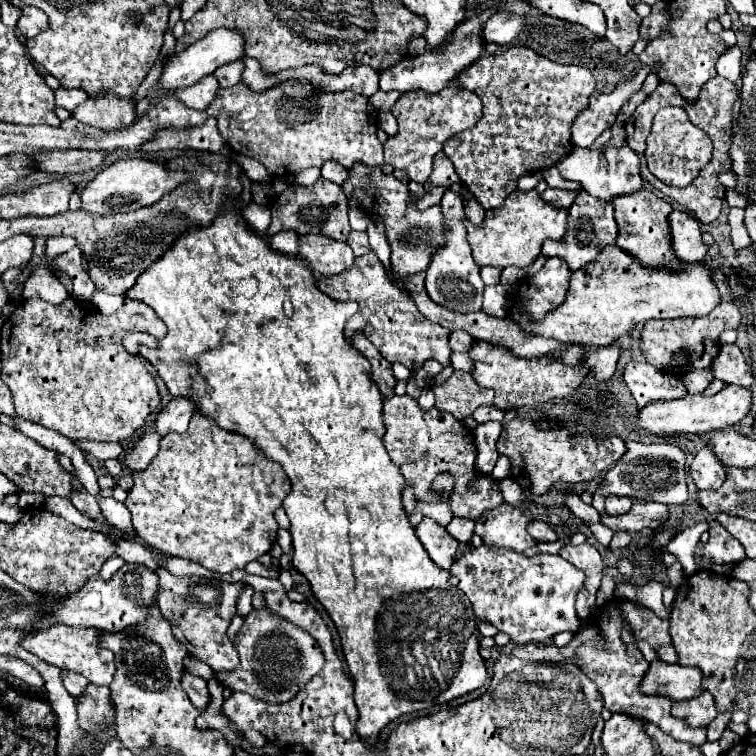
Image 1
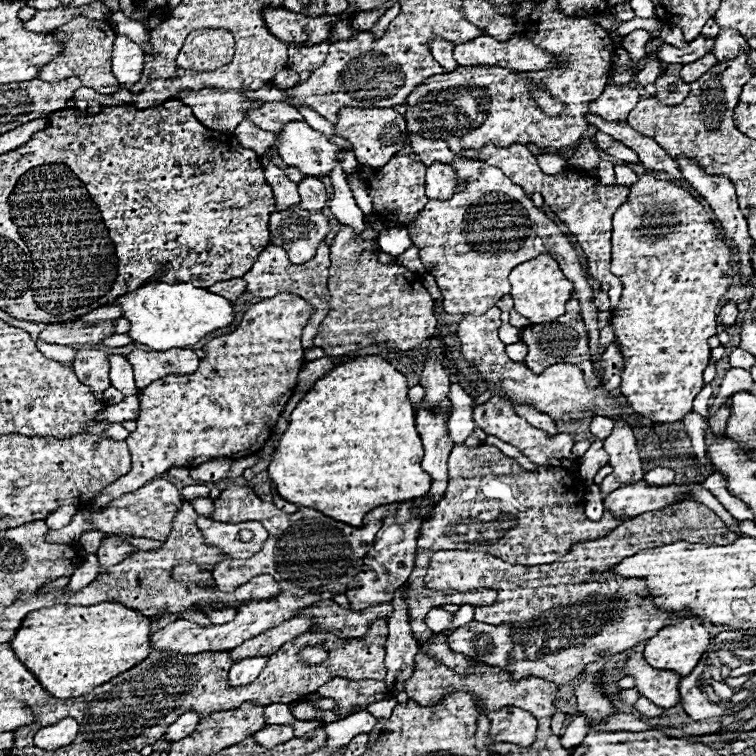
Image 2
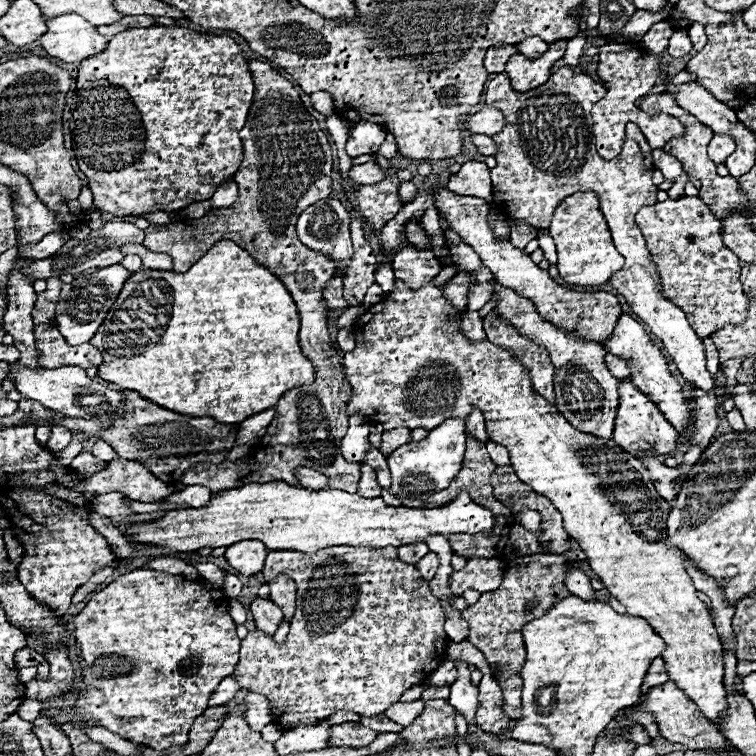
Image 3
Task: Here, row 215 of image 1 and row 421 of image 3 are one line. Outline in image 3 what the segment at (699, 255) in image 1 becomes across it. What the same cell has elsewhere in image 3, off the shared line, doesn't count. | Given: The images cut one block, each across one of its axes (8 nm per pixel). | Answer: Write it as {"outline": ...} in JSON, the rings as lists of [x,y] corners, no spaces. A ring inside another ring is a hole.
{"outline":[[[622,314],[616,322],[614,332],[610,334],[608,340],[604,340],[604,348],[610,354],[616,354],[620,358],[624,358],[628,362],[628,368],[632,370],[632,382],[664,412],[664,416],[672,422],[672,426],[676,430],[684,430],[690,424],[690,402],[682,392],[682,386],[676,382],[676,378],[672,378],[670,370],[668,370],[668,362],[664,358],[664,354],[660,352],[658,344],[654,344],[654,340],[644,332],[642,324],[638,324],[632,316]]]}

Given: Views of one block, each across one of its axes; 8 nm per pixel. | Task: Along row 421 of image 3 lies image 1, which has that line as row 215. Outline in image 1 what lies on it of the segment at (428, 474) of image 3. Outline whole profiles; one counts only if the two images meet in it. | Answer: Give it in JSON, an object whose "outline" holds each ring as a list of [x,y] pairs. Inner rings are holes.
{"outline":[[[446,190],[440,204],[442,204],[442,212],[444,212],[444,218],[446,218],[448,242],[446,242],[444,248],[440,248],[432,256],[430,268],[426,270],[428,296],[436,304],[440,304],[442,308],[448,308],[452,312],[480,312],[482,310],[484,282],[480,278],[480,266],[474,262],[470,244],[466,242],[466,228],[460,222],[460,218],[464,216],[464,200],[456,192]]]}

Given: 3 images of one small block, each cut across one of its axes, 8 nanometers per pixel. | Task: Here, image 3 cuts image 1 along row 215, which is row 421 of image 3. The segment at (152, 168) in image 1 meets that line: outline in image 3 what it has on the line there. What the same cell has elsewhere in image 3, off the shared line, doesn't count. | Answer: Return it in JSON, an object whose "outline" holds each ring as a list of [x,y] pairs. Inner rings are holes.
{"outline":[[[18,362],[10,364],[10,372],[14,374],[16,390],[30,400],[36,400],[44,404],[46,408],[52,408],[56,412],[62,412],[68,418],[84,418],[84,420],[98,420],[98,422],[110,422],[116,418],[116,412],[126,404],[126,398],[118,390],[110,390],[86,376],[82,368],[76,366],[64,366],[56,370],[40,368],[32,372],[30,368],[20,366]]]}

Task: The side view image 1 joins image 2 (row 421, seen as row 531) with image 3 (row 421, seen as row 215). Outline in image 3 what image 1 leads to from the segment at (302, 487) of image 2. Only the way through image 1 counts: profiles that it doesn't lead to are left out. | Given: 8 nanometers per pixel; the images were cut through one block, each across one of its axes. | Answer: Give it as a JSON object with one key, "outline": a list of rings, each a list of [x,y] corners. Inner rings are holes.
{"outline":[[[220,242],[220,244],[212,246],[212,250],[206,256],[202,256],[188,272],[178,274],[178,272],[144,268],[144,270],[138,270],[136,274],[132,274],[124,282],[120,296],[116,298],[114,306],[108,310],[102,326],[98,328],[98,332],[90,340],[90,344],[96,346],[104,356],[104,364],[98,366],[98,376],[102,380],[114,382],[114,384],[122,386],[124,390],[136,390],[146,400],[152,400],[154,404],[172,408],[176,412],[188,412],[188,416],[212,416],[214,420],[220,420],[222,424],[238,424],[258,412],[274,408],[274,404],[278,404],[280,396],[284,396],[284,392],[288,392],[288,388],[312,384],[314,366],[302,354],[302,350],[298,346],[298,328],[300,328],[298,310],[296,310],[296,304],[294,304],[290,292],[284,288],[284,284],[272,272],[268,272],[268,268],[264,268],[262,264],[256,264],[256,260],[240,246],[236,246],[232,242]]]}

